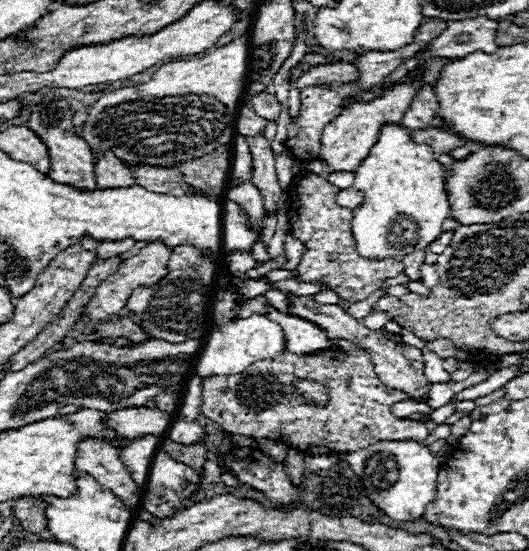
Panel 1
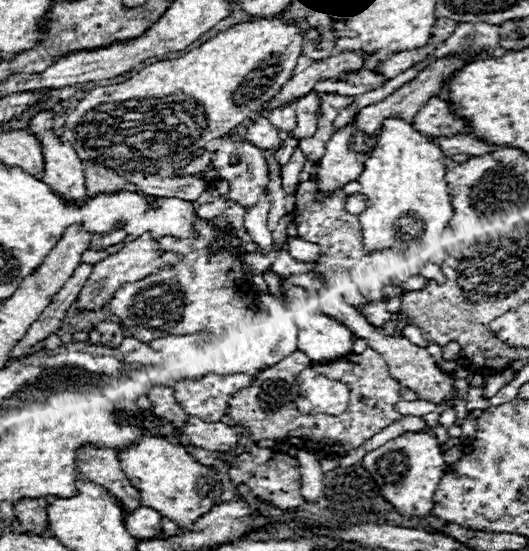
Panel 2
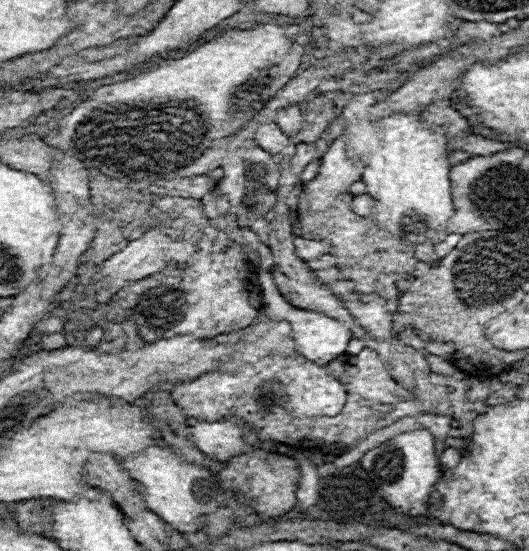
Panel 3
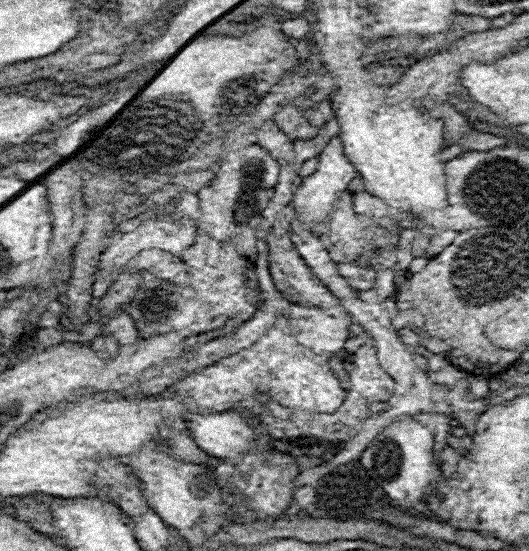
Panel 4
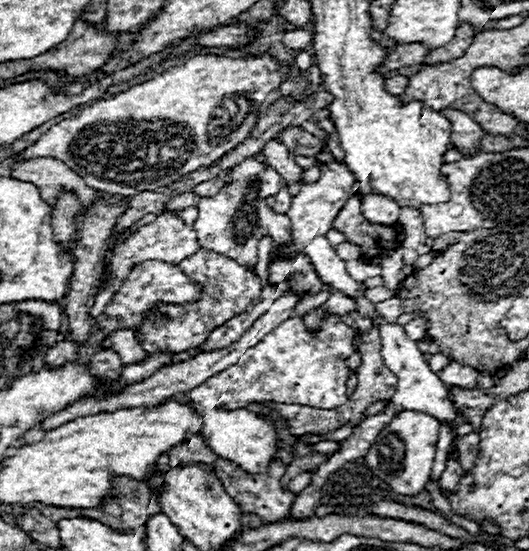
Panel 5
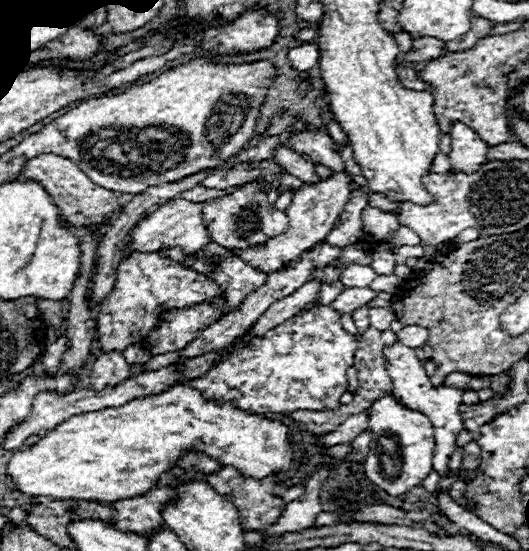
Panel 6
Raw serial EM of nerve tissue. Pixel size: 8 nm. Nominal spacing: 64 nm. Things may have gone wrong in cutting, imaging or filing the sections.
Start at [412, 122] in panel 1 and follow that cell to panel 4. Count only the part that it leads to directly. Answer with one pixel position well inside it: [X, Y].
[457, 128]

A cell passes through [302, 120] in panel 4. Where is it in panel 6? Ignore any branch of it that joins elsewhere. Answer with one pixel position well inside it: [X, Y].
[323, 150]

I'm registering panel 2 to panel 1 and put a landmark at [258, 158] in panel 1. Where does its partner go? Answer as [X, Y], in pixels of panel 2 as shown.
[267, 162]

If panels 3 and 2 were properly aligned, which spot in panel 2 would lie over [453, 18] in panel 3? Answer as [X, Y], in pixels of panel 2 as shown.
[449, 19]

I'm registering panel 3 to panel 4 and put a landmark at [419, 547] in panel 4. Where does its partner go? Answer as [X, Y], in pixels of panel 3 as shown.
[420, 548]

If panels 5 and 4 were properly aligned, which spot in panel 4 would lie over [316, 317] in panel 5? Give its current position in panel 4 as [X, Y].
[310, 319]

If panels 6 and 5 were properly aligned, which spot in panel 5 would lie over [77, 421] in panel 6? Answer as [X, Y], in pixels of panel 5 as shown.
[74, 426]

